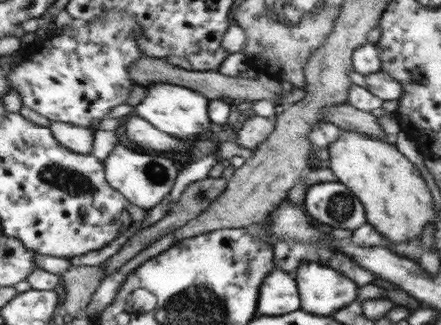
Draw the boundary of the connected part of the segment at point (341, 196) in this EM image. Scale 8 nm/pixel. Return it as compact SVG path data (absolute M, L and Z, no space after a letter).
M316 183L306 187L304 209L310 218L331 228L354 231L366 222L357 197L342 183Z

